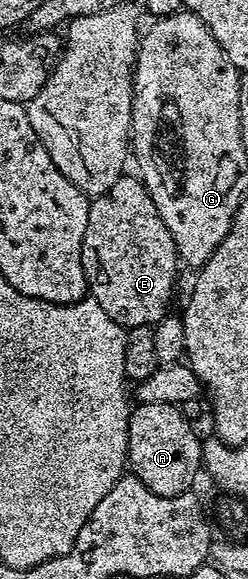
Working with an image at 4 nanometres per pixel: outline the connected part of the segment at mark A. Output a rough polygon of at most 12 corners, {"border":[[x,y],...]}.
{"border":[[139,402],[127,466],[157,496],[188,493],[203,442],[173,404]]}

